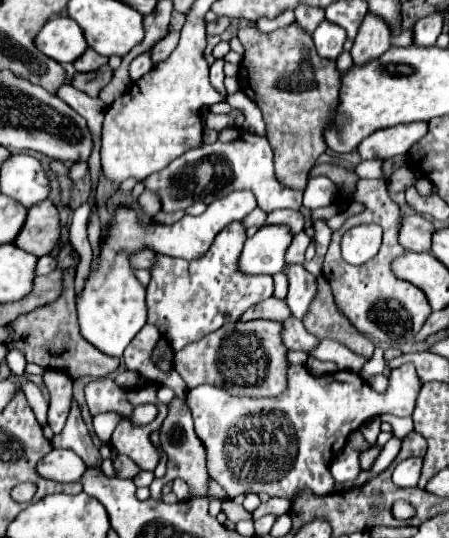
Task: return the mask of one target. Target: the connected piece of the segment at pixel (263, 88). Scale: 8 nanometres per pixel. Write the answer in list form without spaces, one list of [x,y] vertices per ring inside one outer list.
[[[297,22],[269,34],[261,34],[255,26],[241,28],[237,36],[245,48],[237,80],[241,90],[263,112],[265,132],[275,152],[277,178],[291,188],[305,190],[313,162],[327,150],[323,128],[335,114],[339,96],[339,72],[335,62],[319,58],[311,34]]]

